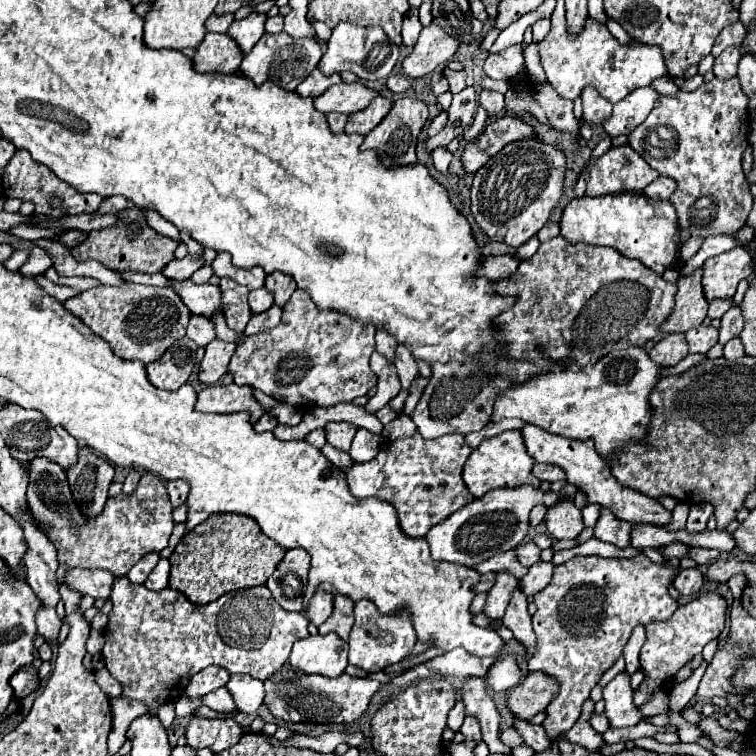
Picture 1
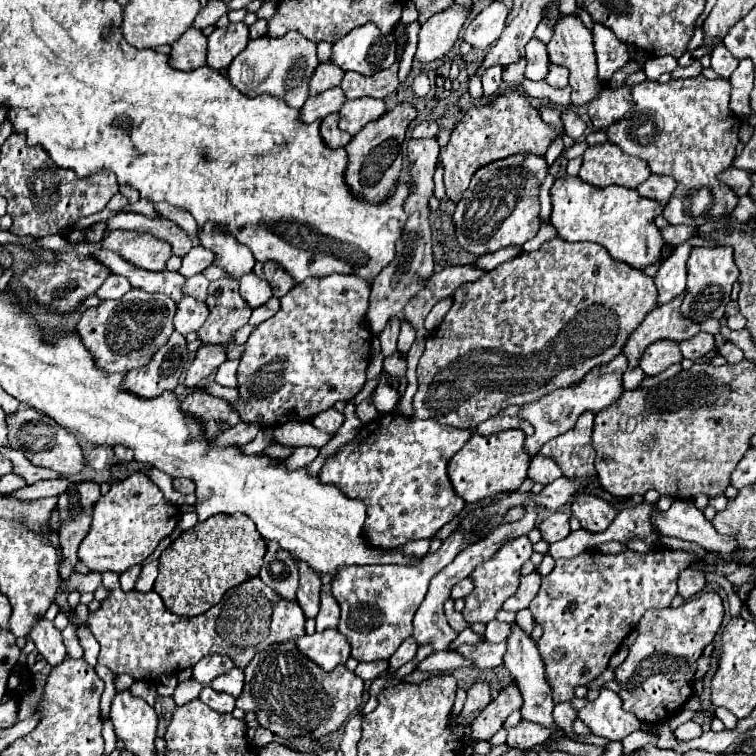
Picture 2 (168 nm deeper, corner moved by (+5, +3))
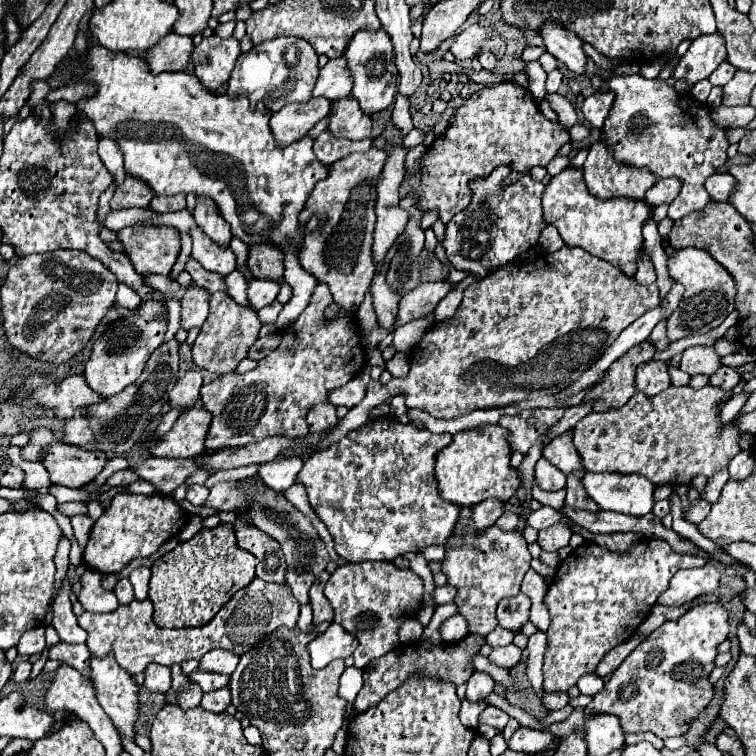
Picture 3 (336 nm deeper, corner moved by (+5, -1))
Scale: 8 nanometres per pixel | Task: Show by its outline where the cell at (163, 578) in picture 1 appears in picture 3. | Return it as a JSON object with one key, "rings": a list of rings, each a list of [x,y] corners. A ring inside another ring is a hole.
{"rings":[[[136,568],[130,572],[130,582],[134,586],[136,600],[146,600],[148,598],[148,582],[150,582],[150,568]]]}

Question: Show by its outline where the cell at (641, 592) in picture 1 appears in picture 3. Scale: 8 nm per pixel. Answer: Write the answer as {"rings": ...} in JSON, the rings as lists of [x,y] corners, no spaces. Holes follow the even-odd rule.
{"rings":[[[640,538],[626,552],[612,552],[604,546],[584,542],[558,564],[556,576],[544,598],[552,626],[544,656],[544,690],[566,692],[578,678],[596,670],[606,652],[626,642],[650,614],[656,598],[668,588],[670,578],[682,568],[706,564],[694,554],[680,554],[668,542]]]}

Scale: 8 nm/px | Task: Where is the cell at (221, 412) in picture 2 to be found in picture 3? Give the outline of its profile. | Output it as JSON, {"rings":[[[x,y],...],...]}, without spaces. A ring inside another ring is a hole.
{"rings":[[[202,406],[182,412],[172,430],[158,444],[150,446],[148,452],[158,458],[196,458],[204,452],[206,426],[210,426],[210,412]]]}

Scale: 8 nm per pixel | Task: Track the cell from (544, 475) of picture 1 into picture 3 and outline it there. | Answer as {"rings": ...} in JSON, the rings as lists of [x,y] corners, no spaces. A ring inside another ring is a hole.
{"rings":[[[540,458],[536,462],[534,476],[536,476],[538,486],[546,492],[554,492],[554,490],[560,490],[566,486],[566,474],[560,472],[558,468],[554,468],[546,458]]]}

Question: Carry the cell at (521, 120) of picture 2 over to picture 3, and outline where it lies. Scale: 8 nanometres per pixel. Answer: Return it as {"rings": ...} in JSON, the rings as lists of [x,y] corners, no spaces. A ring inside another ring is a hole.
{"rings":[[[500,82],[478,90],[462,102],[454,112],[454,122],[428,148],[420,172],[402,182],[400,198],[416,194],[416,208],[424,212],[436,210],[440,220],[448,224],[454,214],[468,208],[472,200],[468,184],[472,180],[490,176],[496,166],[508,166],[512,172],[504,184],[514,184],[534,166],[546,166],[568,142],[568,130],[540,112],[528,88],[514,82]]]}

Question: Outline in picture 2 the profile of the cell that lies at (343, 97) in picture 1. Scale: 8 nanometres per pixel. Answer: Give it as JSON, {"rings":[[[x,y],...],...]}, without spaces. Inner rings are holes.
{"rings":[[[340,86],[330,88],[318,96],[308,96],[306,106],[302,106],[302,110],[300,110],[300,120],[314,122],[314,120],[324,118],[332,112],[340,112],[344,102],[346,102],[346,96]]]}

